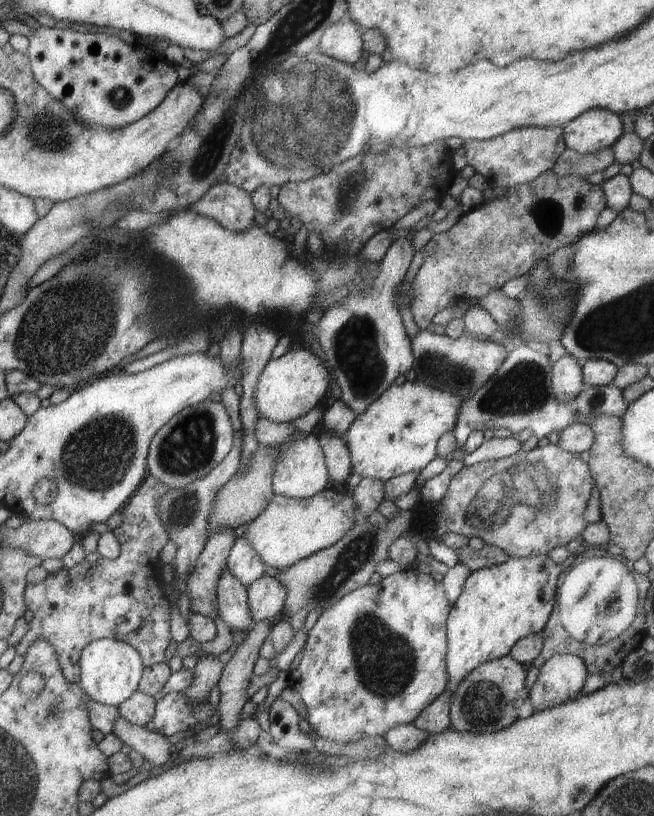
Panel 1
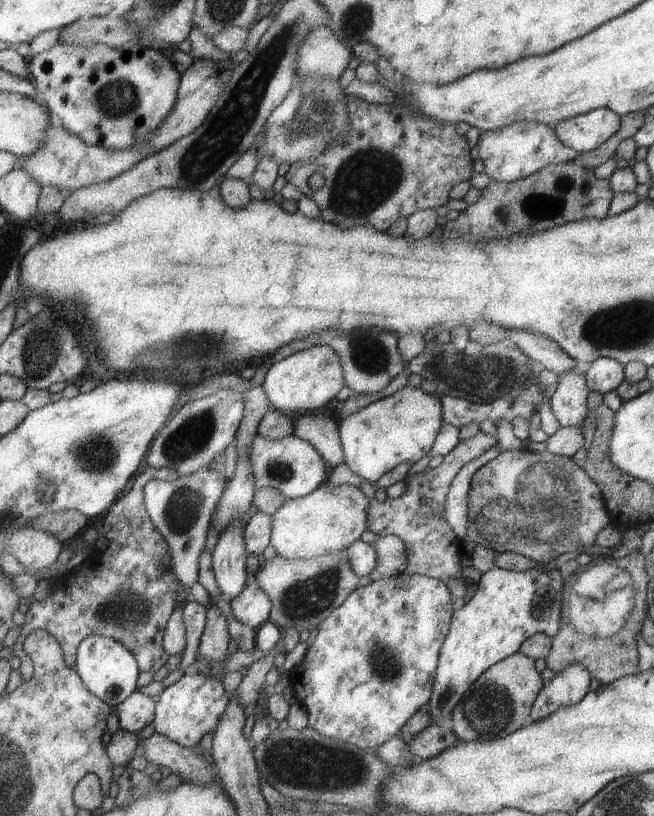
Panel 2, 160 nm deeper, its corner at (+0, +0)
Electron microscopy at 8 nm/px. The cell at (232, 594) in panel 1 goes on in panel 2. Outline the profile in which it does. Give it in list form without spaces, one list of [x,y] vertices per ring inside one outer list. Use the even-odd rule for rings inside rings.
[[[240,518],[225,528],[212,552],[211,572],[220,592],[233,600],[245,587],[246,554],[243,550],[243,532]]]

